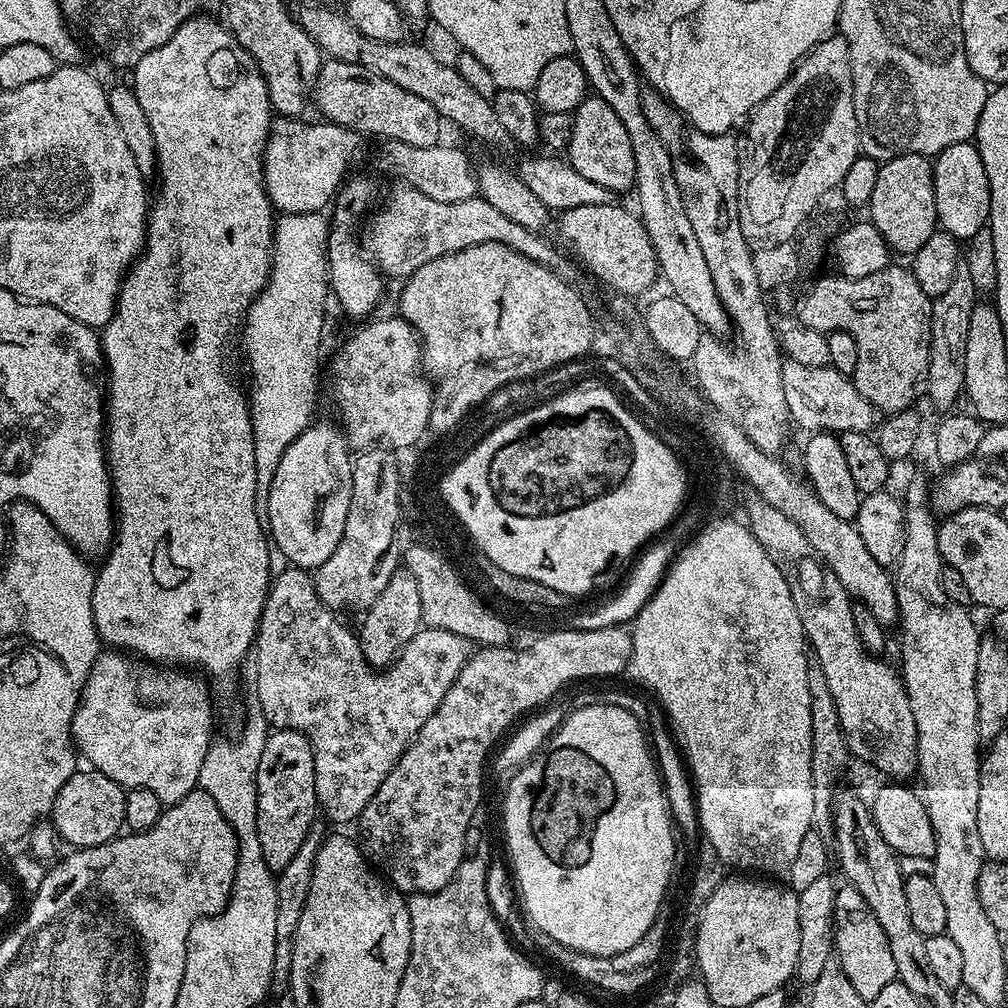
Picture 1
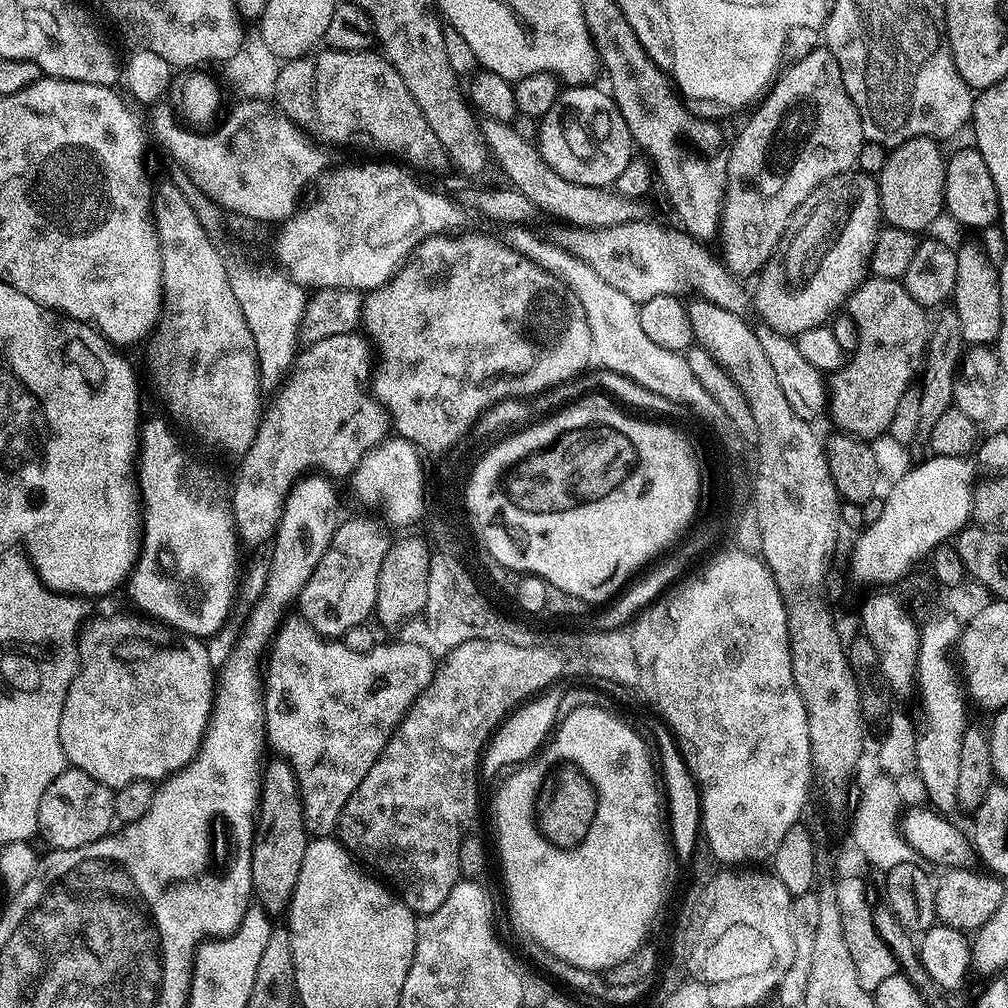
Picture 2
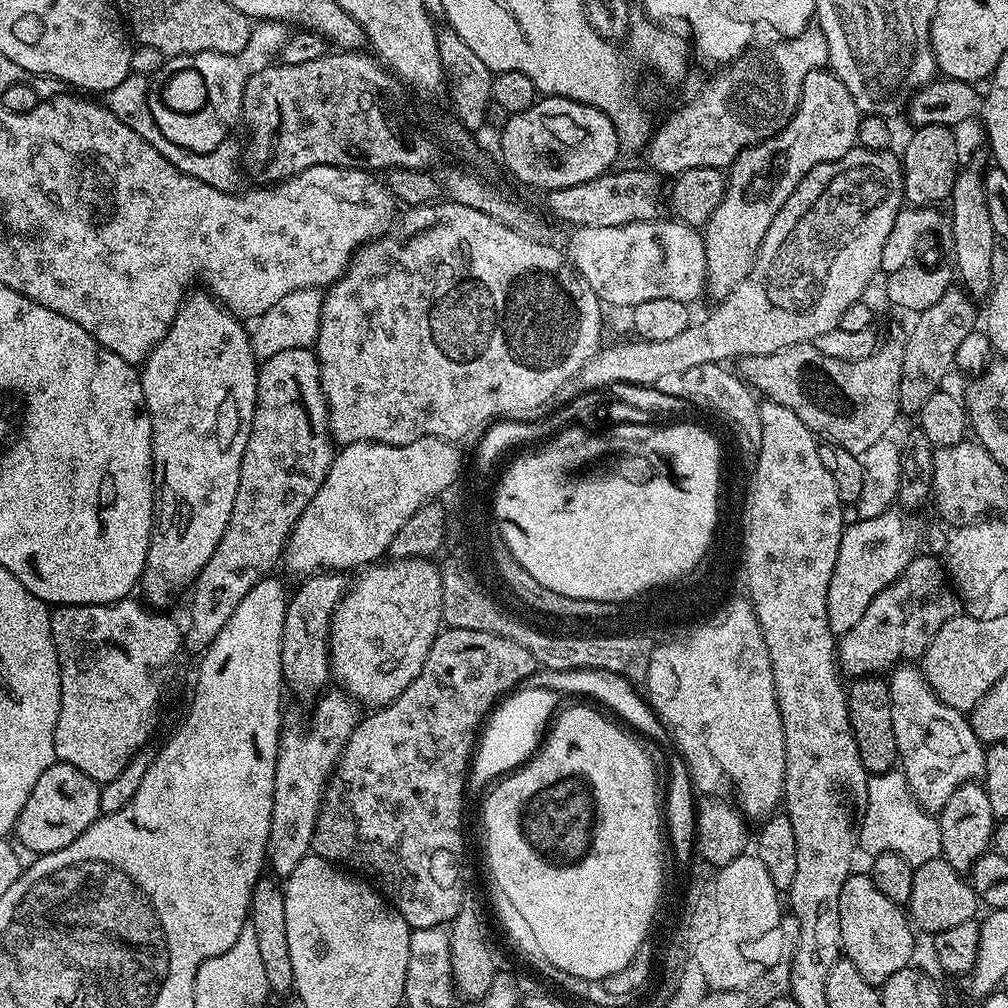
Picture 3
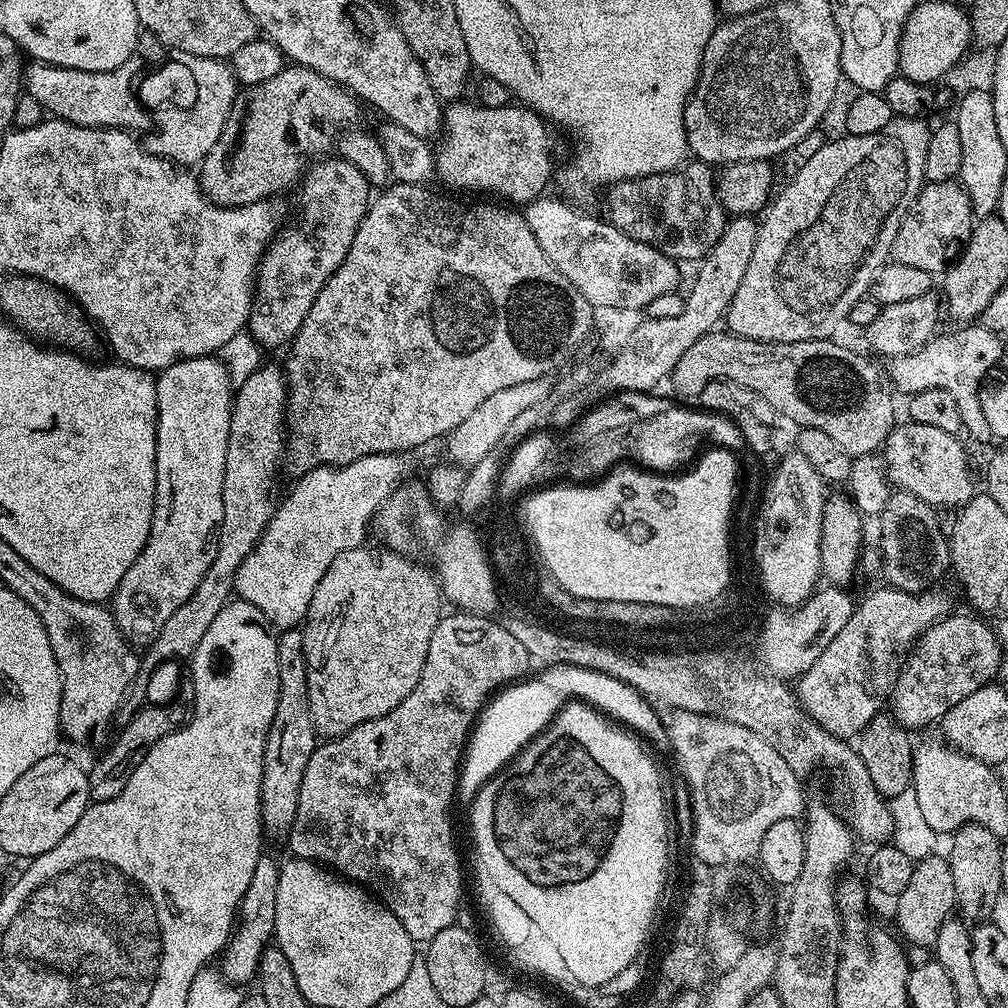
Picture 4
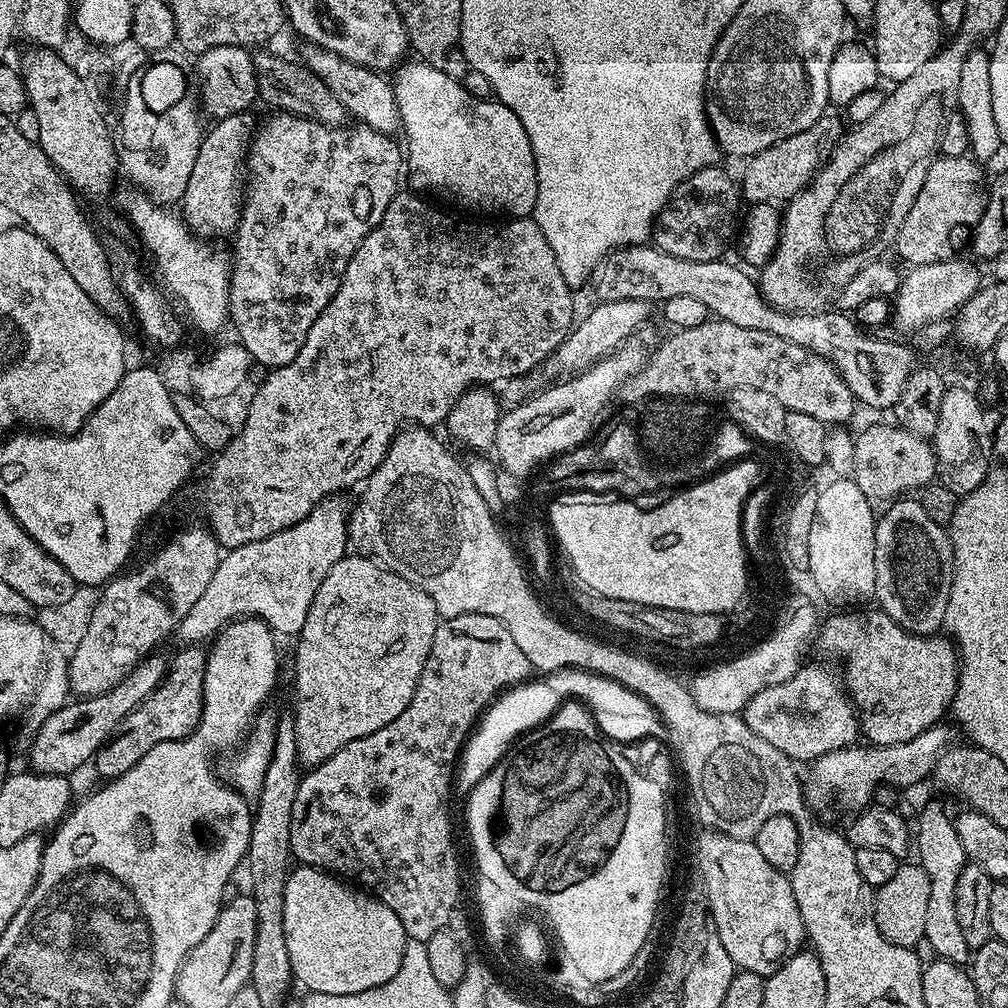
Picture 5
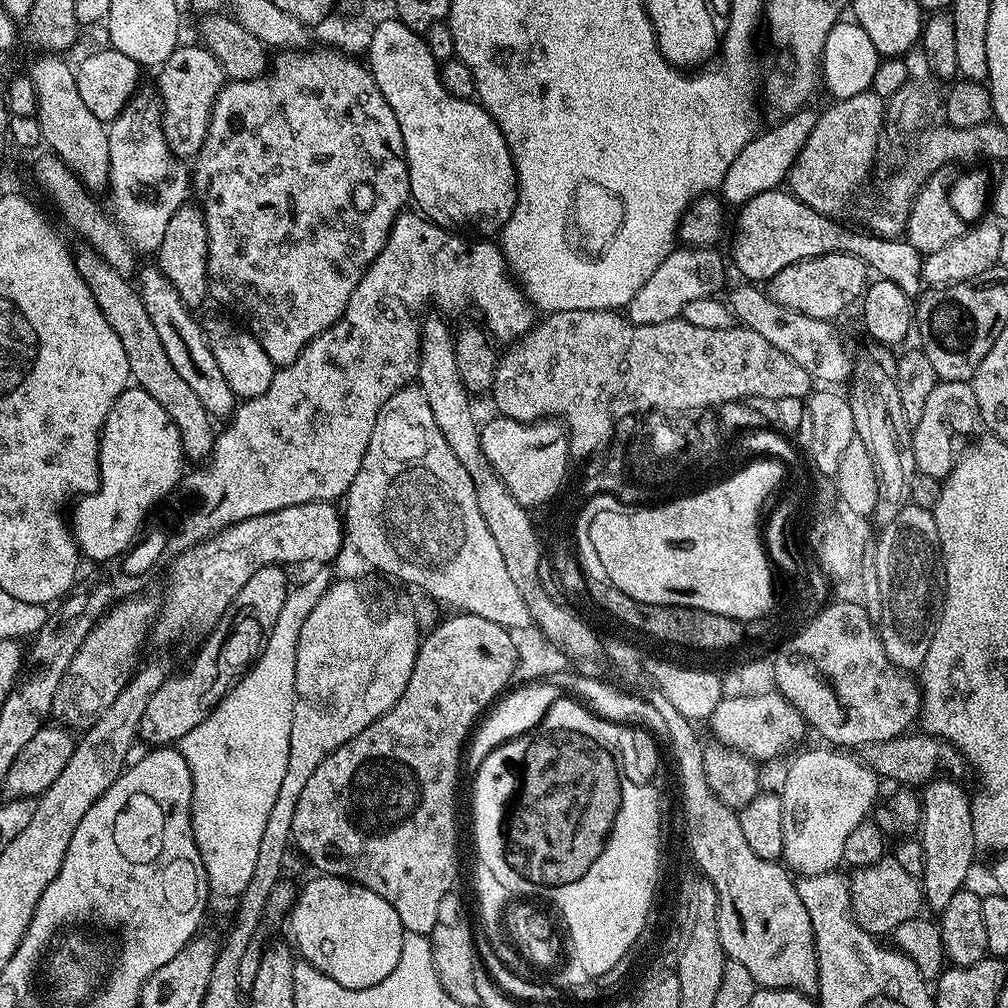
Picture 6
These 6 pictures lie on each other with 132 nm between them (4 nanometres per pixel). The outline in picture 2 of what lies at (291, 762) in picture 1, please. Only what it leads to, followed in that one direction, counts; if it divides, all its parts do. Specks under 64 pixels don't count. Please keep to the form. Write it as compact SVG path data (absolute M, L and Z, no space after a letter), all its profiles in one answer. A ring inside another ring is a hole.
M269 759L263 765L260 777L260 807L254 817L250 866L253 897L269 917L283 917L287 913L294 886L298 886L298 870L302 870L302 857L306 854L309 839L292 768L282 759Z

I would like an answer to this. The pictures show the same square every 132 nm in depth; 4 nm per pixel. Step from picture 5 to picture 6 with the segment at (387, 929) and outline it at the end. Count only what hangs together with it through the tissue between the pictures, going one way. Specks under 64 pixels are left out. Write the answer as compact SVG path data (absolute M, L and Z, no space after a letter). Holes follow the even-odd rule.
M316 874L313 877L304 889L299 889L290 909L292 936L296 939L295 947L298 952L300 947L299 955L322 974L334 978L334 982L350 990L362 990L382 982L382 978L389 976L394 966L398 966L398 958L402 954L405 931L398 918L398 910L394 910L394 906L390 906L386 898L374 894L374 890L361 884L353 884L351 880L327 874Z

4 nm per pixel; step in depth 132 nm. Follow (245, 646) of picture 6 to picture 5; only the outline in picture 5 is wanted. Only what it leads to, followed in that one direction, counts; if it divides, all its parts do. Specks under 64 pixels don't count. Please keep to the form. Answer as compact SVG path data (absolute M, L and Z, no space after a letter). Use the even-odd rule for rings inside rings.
M184 646L179 650L181 652L176 657L171 657L168 672L156 689L124 719L116 735L96 753L94 765L96 764L96 772L101 776L101 781L117 780L122 774L126 774L126 770L138 766L138 762L142 762L142 758L146 758L146 754L150 754L154 746L186 738L200 725L204 709L204 668L207 666L208 657L205 649L200 646Z

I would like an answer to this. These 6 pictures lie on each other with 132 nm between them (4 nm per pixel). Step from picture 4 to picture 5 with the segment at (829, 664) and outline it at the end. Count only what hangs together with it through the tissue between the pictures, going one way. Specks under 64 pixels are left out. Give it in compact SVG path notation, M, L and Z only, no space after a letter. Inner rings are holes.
M805 663L793 676L786 678L786 682L758 690L758 694L748 700L742 717L754 734L770 742L793 762L816 761L831 751L855 745L861 735L858 713L843 679L820 664Z

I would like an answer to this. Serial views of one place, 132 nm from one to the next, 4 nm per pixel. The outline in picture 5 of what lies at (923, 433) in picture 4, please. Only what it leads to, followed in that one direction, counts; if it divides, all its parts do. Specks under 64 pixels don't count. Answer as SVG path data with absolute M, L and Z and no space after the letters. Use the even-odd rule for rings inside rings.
M895 423L872 424L854 436L854 470L851 480L871 502L912 494L915 488L924 488L937 479L936 449L928 440L905 432Z

